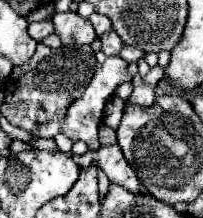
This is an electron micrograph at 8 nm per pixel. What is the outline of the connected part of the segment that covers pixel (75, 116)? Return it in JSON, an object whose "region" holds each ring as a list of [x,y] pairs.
{"region":[[[96,52],[96,72],[88,84],[88,88],[84,90],[84,94],[72,102],[66,110],[64,116],[64,124],[62,124],[62,134],[66,134],[70,140],[82,140],[88,144],[90,150],[98,150],[98,128],[102,124],[102,114],[104,114],[104,106],[108,102],[108,98],[114,94],[114,90],[122,84],[122,82],[130,82],[132,74],[128,72],[128,62],[122,60],[120,56],[106,56],[104,52]]]}

